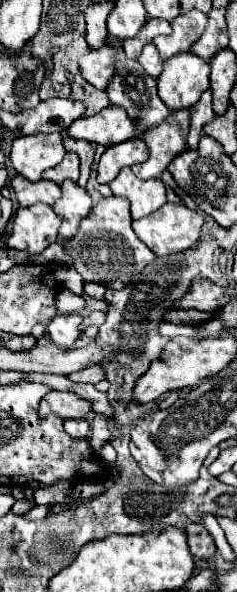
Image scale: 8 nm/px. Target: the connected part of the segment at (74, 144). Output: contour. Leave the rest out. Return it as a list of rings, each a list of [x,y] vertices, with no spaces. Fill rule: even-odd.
[[[63,132],[63,146],[65,146],[65,150],[73,150],[73,152],[81,158],[81,176],[79,176],[77,184],[85,188],[87,178],[89,178],[89,168],[91,168],[91,164],[93,164],[93,154],[95,154],[93,144],[91,144],[91,142],[85,142],[85,140],[69,138],[69,134]]]

